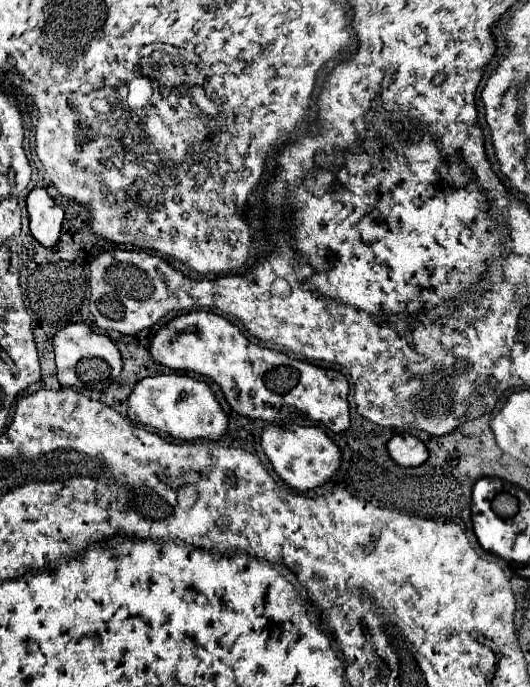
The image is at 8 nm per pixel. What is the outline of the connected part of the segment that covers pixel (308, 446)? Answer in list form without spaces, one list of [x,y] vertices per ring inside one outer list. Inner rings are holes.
[[[270,425],[262,433],[262,447],[268,455],[274,473],[296,491],[310,491],[322,487],[338,471],[342,453],[340,447],[320,429],[320,427],[302,427],[302,425]]]

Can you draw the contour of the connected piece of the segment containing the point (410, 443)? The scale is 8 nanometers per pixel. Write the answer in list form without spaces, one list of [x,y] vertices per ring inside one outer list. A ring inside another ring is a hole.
[[[410,433],[394,435],[388,441],[388,453],[402,467],[418,467],[428,459],[426,445]]]

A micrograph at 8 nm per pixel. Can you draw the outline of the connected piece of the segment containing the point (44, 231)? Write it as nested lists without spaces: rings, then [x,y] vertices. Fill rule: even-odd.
[[[32,189],[26,197],[26,209],[30,215],[30,231],[44,247],[54,247],[60,237],[64,219],[62,207],[46,193],[46,189]]]

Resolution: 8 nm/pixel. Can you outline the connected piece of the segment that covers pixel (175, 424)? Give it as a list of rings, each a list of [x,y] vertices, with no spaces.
[[[178,373],[154,375],[138,381],[128,397],[128,417],[134,423],[168,431],[174,439],[182,441],[192,439],[218,441],[228,431],[228,417],[224,415],[208,383]]]

